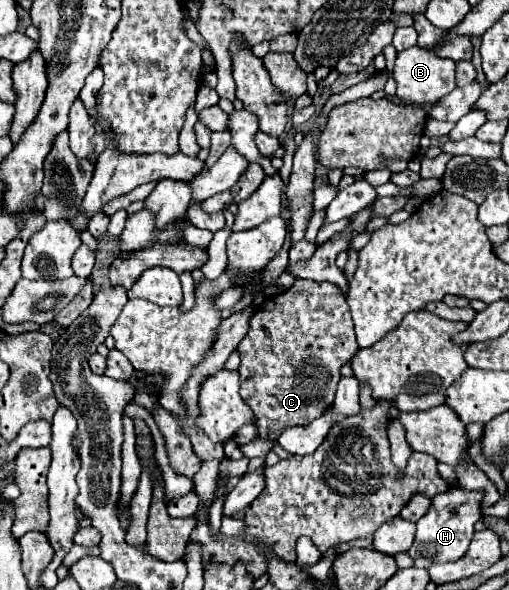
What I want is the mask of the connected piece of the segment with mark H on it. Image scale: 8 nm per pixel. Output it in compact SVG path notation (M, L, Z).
M453 486L445 494L437 494L437 498L433 498L431 508L417 522L415 542L409 550L409 556L415 560L417 568L429 568L437 562L453 562L467 552L475 532L473 524L481 512L481 498L481 490L461 490L459 486Z

